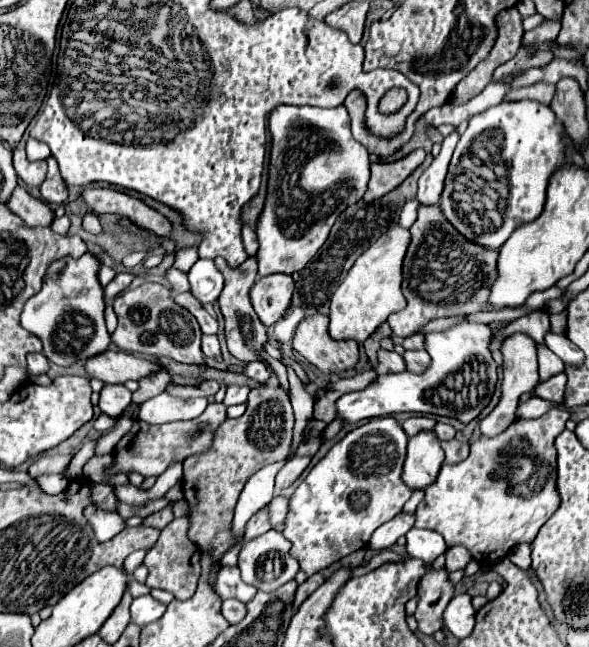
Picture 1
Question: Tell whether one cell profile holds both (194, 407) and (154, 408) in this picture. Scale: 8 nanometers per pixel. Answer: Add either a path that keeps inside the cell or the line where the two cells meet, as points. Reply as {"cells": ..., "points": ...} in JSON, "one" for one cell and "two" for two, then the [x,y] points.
{"cells":"one","points":[[174,411]]}

